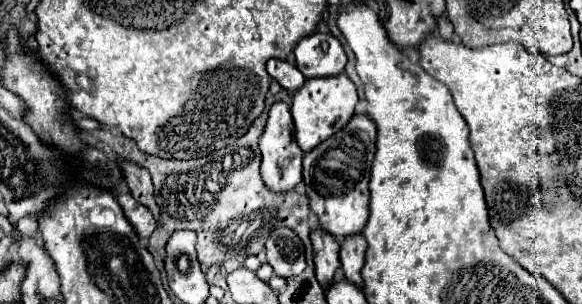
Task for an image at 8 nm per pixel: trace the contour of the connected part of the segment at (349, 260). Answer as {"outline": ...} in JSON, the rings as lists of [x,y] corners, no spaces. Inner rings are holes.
{"outline":[[[358,234],[356,238],[350,238],[348,242],[342,242],[340,246],[340,262],[342,262],[342,272],[346,278],[350,278],[350,282],[358,288],[362,288],[362,266],[364,266],[364,258],[366,258],[366,242],[364,236]]]}

